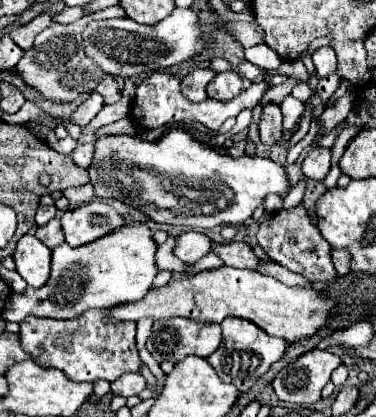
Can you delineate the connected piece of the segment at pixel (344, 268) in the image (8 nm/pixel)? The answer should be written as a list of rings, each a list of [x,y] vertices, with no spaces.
[[[346,249],[332,250],[331,256],[338,277],[347,275],[350,272],[350,253]]]

